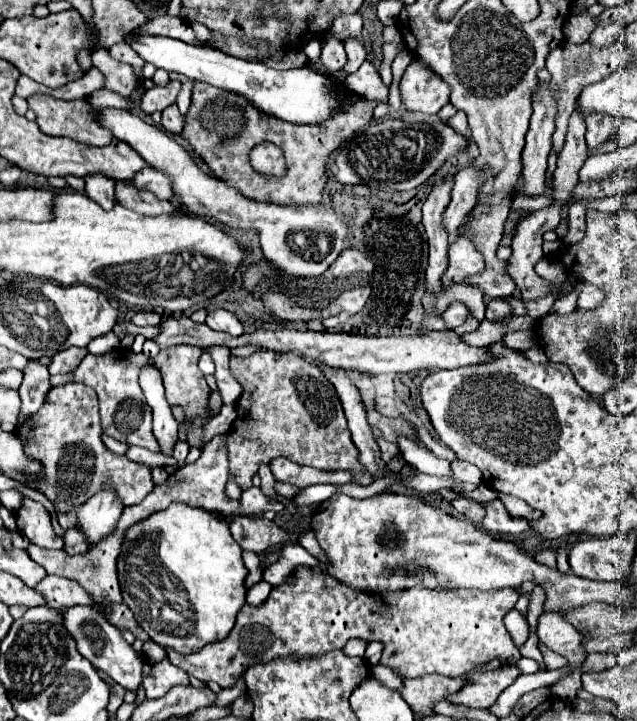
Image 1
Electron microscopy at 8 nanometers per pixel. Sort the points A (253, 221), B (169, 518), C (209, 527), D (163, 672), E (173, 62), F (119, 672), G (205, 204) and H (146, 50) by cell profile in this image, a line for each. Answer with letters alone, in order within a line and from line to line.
A G
B C
D
E H
F

